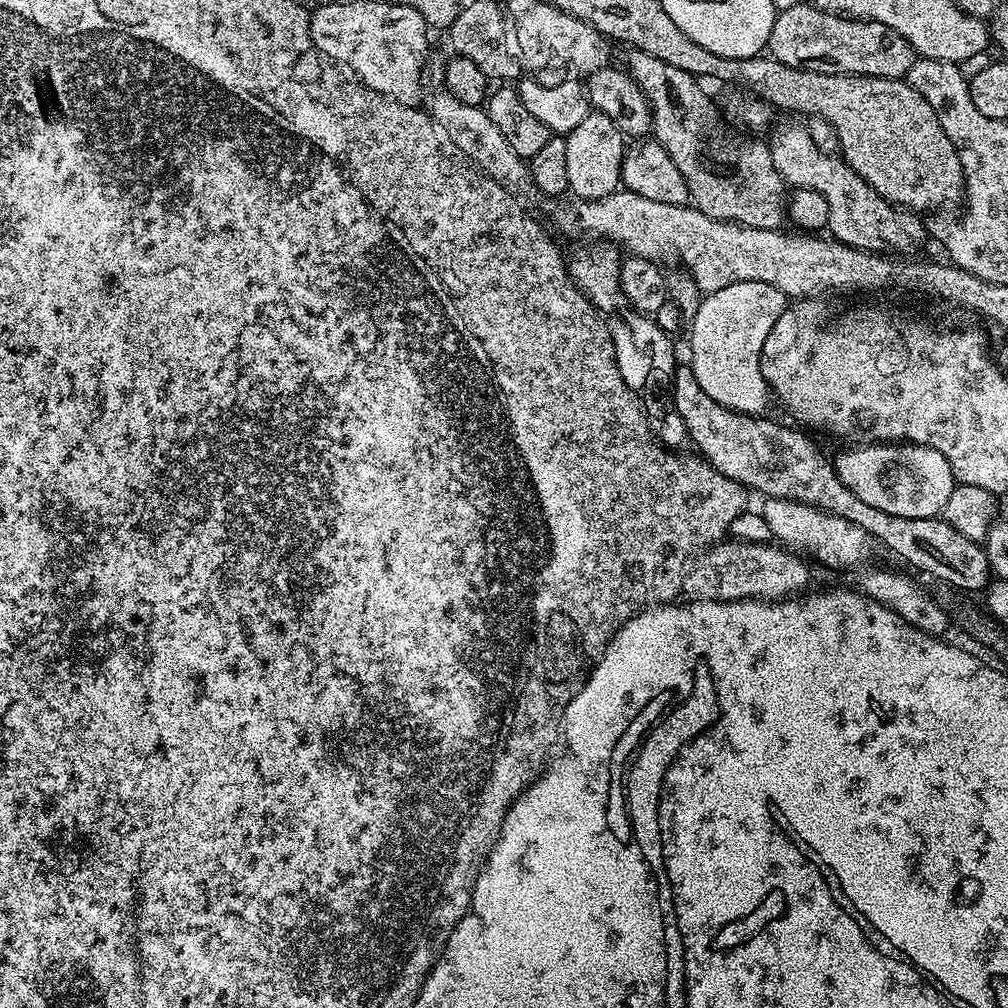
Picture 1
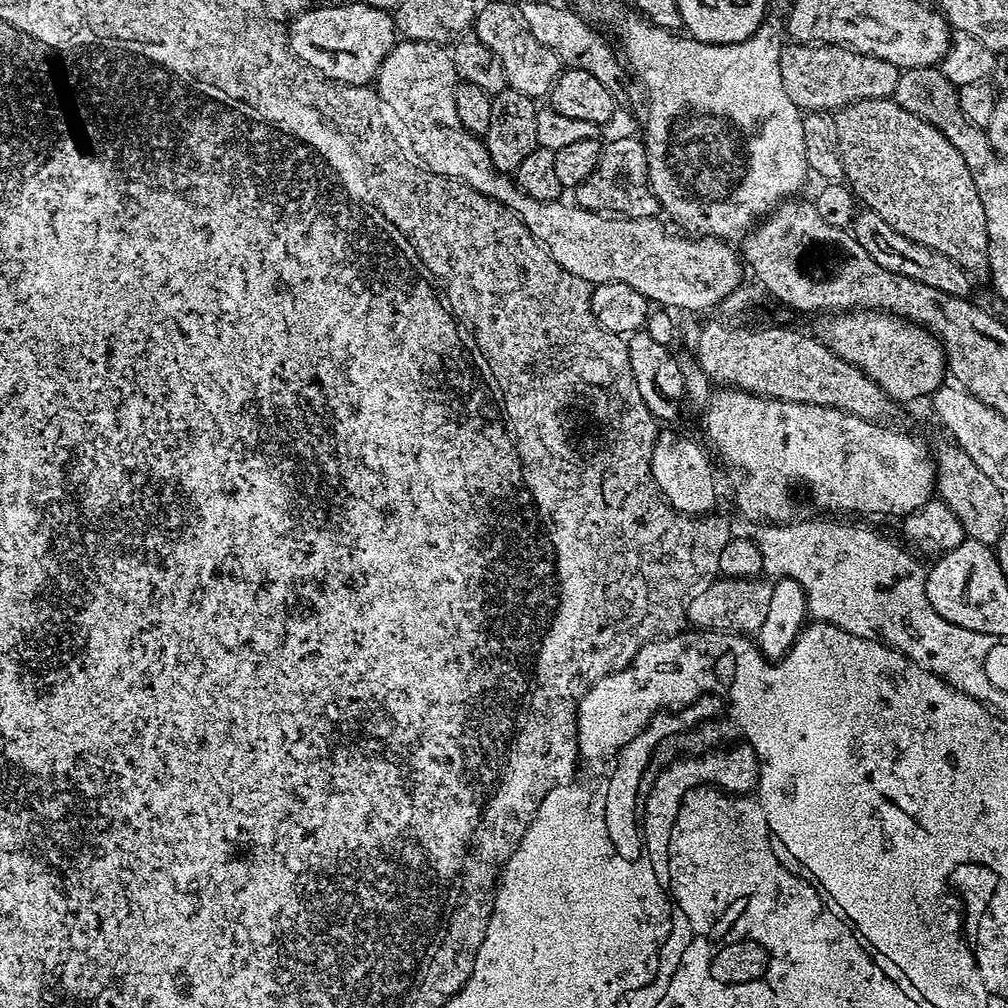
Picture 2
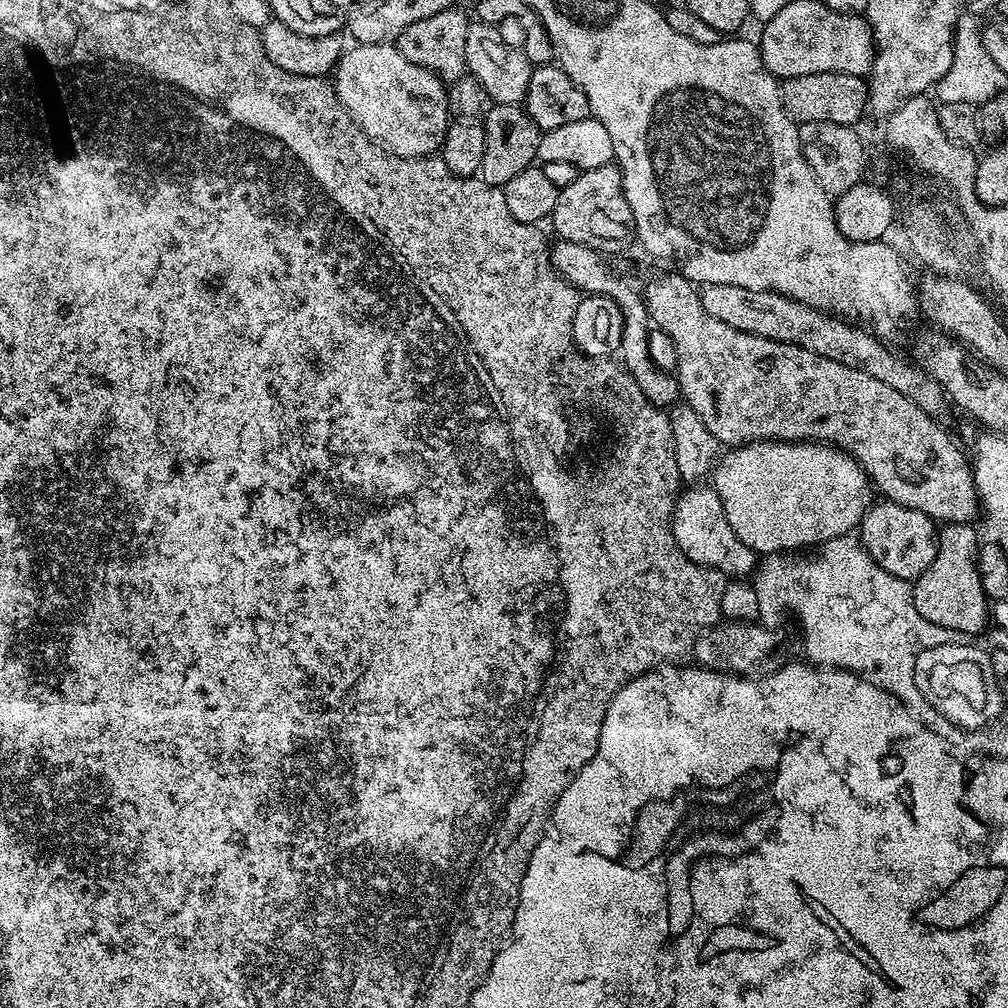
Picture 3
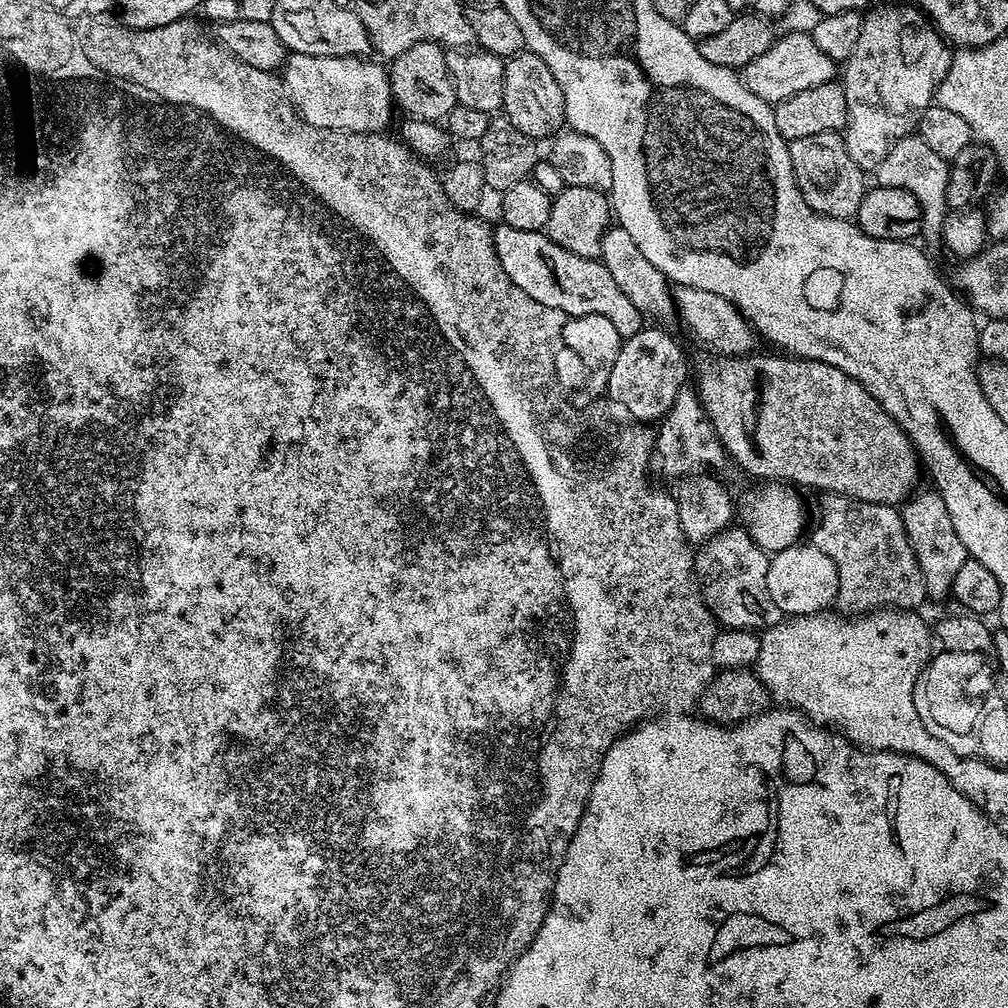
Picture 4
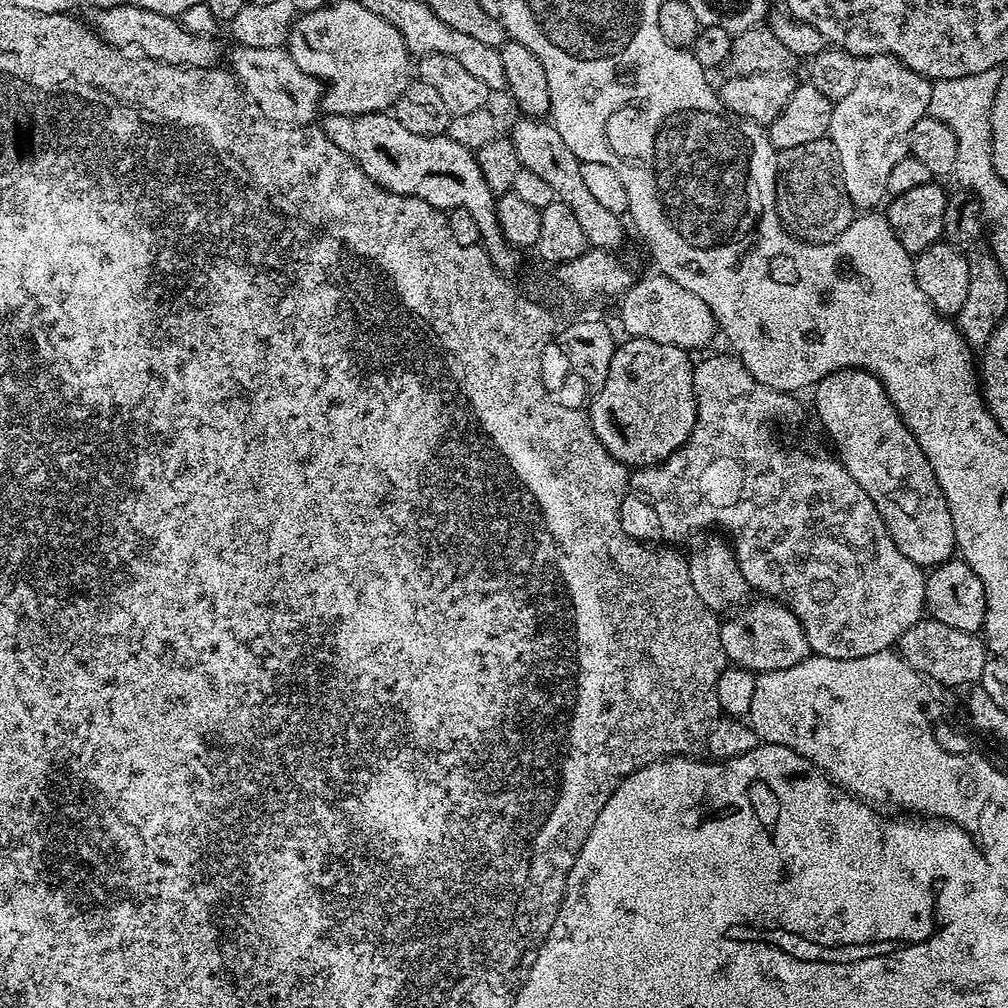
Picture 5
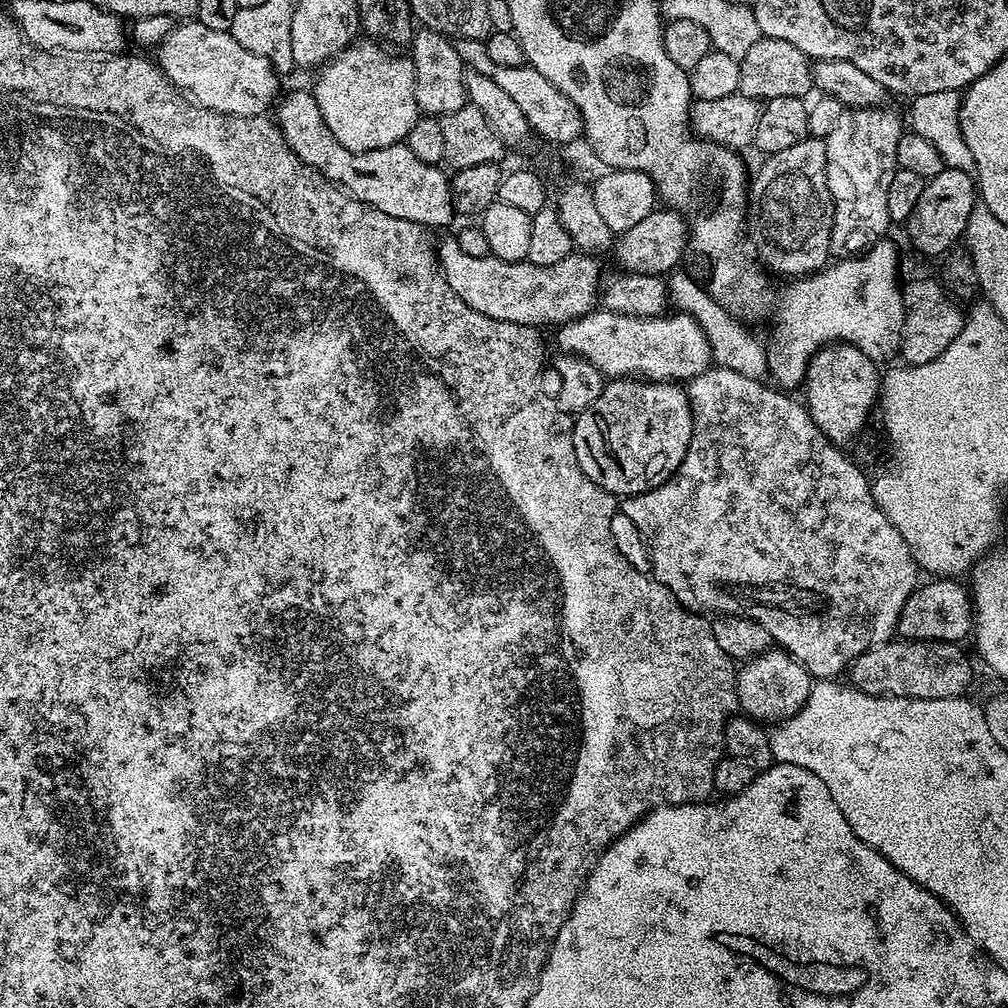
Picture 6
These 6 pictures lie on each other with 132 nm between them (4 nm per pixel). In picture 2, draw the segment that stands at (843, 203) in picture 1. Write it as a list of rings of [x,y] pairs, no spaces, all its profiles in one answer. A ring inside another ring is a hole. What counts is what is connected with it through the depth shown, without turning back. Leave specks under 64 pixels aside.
[[[869,210],[857,211],[855,220],[850,225],[852,237],[878,262],[878,266],[886,266],[894,274],[902,274],[906,278],[914,278],[918,282],[926,282],[926,286],[934,286],[951,296],[967,297],[969,273],[964,268],[955,264],[950,258],[920,245],[918,242],[911,241],[910,238],[903,237],[902,234],[894,230],[889,223],[884,222],[877,213]]]

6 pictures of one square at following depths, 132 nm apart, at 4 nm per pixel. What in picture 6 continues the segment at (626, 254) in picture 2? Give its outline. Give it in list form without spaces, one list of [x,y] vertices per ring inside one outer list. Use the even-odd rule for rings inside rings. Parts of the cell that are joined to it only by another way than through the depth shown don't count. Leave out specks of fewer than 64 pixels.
[[[182,22],[159,43],[158,51],[160,51],[158,67],[165,78],[181,92],[191,97],[199,107],[223,112],[225,116],[264,116],[267,108],[271,109],[281,95],[281,77],[272,67],[272,63],[246,50],[246,46],[242,46],[242,42],[234,39],[231,32],[209,30],[207,26],[202,26],[198,22]]]

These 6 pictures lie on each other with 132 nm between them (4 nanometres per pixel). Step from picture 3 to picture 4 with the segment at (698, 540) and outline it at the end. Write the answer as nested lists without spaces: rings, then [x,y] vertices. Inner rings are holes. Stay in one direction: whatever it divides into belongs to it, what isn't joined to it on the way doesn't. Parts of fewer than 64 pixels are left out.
[[[730,526],[705,543],[693,557],[693,571],[702,579],[704,604],[725,629],[758,630],[765,620],[777,619],[777,609],[766,590],[771,557],[755,544],[743,527]]]

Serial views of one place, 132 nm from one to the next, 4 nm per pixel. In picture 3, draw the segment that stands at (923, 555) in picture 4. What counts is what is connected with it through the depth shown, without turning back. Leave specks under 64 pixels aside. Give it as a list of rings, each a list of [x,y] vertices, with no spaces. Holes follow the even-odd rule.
[[[944,524],[939,529],[937,554],[929,568],[912,584],[913,600],[918,613],[949,634],[961,632],[961,637],[972,638],[990,620],[990,600],[985,595],[976,567],[978,539],[972,524]]]

